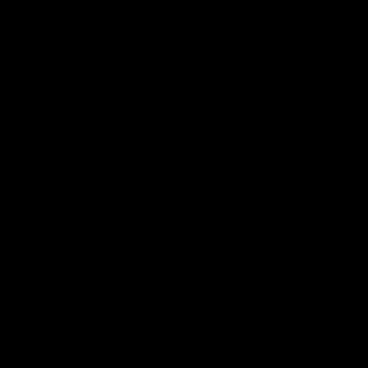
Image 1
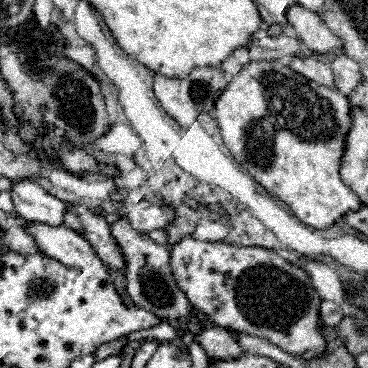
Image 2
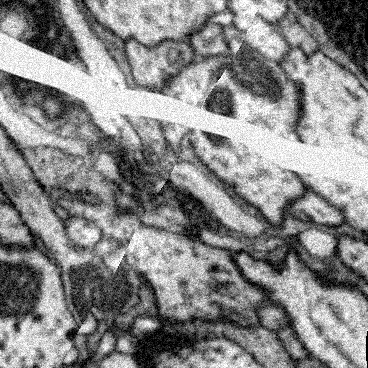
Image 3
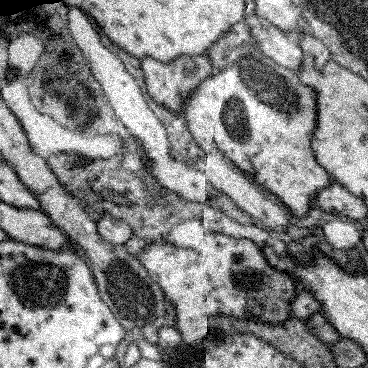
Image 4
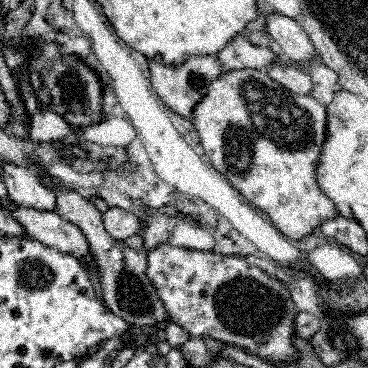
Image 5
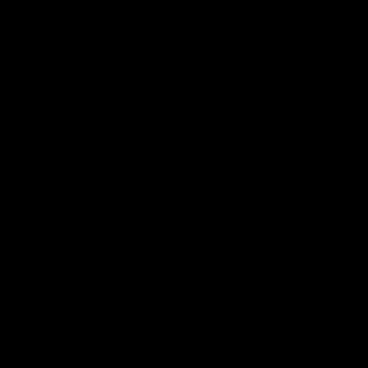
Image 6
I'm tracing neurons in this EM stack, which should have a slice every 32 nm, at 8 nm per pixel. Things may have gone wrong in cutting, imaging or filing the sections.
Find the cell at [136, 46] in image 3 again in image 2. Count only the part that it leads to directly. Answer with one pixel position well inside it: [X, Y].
[185, 100]

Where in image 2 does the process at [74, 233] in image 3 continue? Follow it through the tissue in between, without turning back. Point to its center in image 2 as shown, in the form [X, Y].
[144, 215]

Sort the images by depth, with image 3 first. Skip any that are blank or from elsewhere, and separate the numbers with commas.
3, 4, 5, 2

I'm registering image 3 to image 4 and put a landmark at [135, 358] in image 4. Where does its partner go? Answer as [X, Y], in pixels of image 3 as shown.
[109, 351]

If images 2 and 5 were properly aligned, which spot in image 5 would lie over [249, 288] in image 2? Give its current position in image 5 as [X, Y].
[228, 299]

